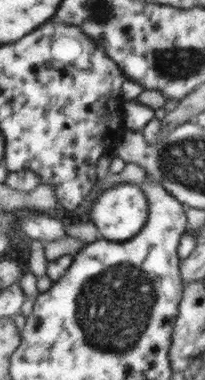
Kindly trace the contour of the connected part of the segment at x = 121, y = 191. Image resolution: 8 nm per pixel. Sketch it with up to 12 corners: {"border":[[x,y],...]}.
{"border":[[141,186],[103,190],[89,214],[101,238],[121,242],[151,216]]}

